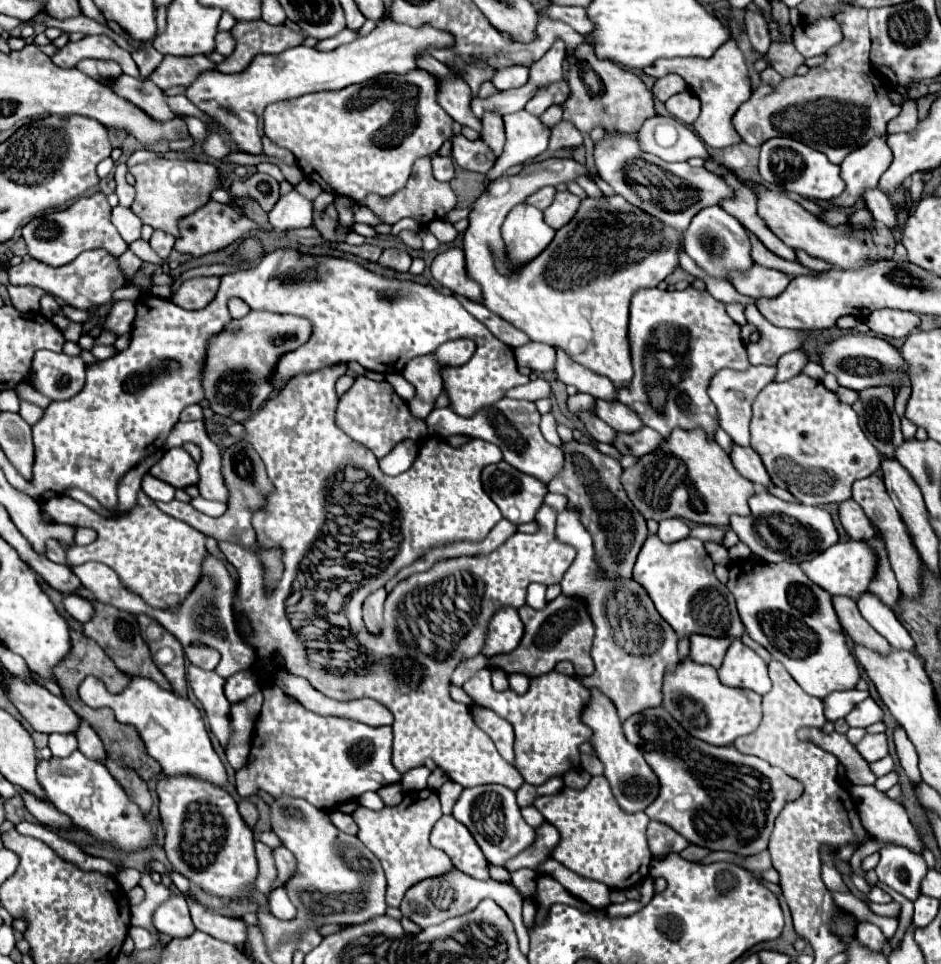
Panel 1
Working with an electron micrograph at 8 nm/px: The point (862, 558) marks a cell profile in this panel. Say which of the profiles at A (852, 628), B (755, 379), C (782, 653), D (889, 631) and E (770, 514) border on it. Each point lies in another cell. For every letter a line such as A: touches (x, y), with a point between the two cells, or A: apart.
A: touches (844, 595)
B: apart
C: touches (814, 582)
D: touches (861, 594)
E: touches (819, 552)

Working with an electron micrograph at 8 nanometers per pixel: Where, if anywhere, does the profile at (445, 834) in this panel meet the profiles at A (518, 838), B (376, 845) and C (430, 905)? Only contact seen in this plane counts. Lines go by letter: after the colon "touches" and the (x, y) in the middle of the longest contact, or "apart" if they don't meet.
A: touches (471, 835)
B: touches (440, 848)
C: touches (471, 876)

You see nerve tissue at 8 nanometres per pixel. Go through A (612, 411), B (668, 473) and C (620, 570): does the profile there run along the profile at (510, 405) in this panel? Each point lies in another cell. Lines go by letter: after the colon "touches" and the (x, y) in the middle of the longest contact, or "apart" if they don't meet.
A: apart
B: apart
C: touches (561, 466)

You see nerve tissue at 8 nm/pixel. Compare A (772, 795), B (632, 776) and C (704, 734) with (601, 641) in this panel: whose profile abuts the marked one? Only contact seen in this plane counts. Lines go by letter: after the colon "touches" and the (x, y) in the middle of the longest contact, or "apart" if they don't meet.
A: touches (640, 711)
B: touches (609, 701)
C: touches (663, 682)

